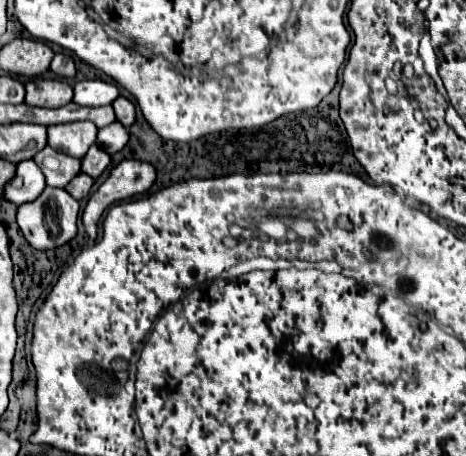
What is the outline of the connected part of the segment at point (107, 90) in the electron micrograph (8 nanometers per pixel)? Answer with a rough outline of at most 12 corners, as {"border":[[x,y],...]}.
{"border":[[79,81],[73,103],[81,107],[111,105],[119,89],[105,81]]}

